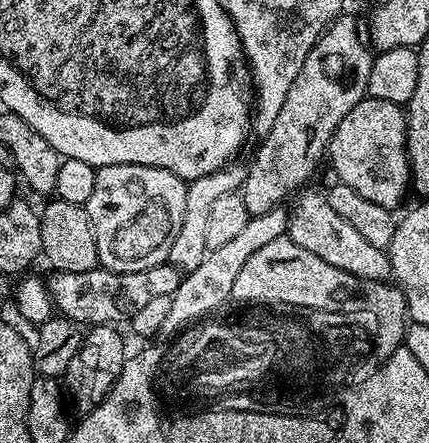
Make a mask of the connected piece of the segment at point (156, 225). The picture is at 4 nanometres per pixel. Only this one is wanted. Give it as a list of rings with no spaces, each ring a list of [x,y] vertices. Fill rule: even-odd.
[[[114,164],[101,166],[96,171],[94,192],[90,192],[86,203],[88,219],[96,234],[99,265],[114,272],[142,272],[168,261],[170,248],[182,229],[182,216],[186,216],[186,192],[188,182],[179,178],[173,170],[142,164]]]

